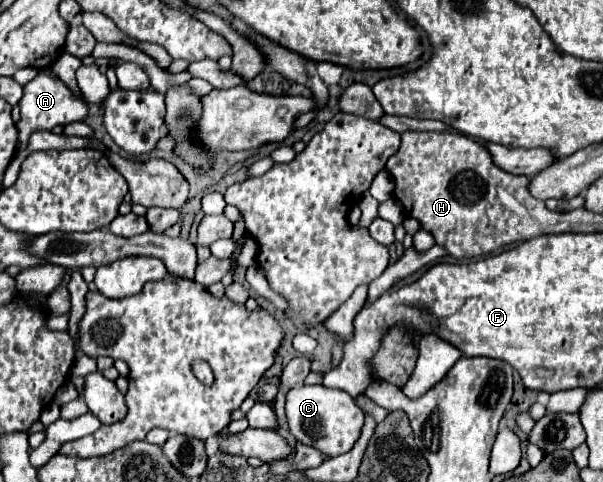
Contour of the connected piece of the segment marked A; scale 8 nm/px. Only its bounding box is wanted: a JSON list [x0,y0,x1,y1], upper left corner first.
[17,74,87,152]

